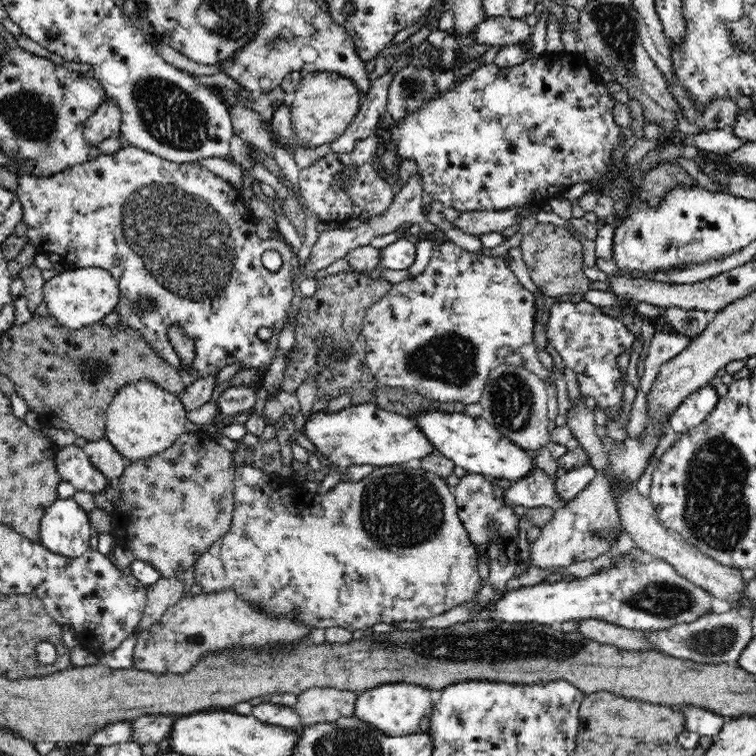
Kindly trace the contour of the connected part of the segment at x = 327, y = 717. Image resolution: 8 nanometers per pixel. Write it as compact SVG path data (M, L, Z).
M314 687L297 696L294 708L304 727L332 722L342 717L355 717L357 695L351 690Z

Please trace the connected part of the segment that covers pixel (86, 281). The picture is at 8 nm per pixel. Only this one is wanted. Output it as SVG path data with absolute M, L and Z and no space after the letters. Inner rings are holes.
M100 267L69 268L63 273L57 273L43 284L43 300L49 314L61 325L78 330L102 321L115 310L120 300L120 287L112 274Z

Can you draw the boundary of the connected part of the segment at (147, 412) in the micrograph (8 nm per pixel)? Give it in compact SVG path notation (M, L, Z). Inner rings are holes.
M142 378L117 390L105 410L105 438L130 462L160 454L172 446L184 432L186 412L178 395L156 386L151 379Z

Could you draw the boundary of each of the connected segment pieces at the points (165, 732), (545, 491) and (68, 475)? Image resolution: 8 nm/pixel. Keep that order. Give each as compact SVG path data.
M176 714L140 716L131 722L132 733L129 740L139 745L142 742L164 743L169 738L172 725L178 717Z
M536 466L527 477L514 481L504 492L504 505L512 508L548 507L556 510L566 504L556 493L555 481L542 469Z
M75 443L59 447L55 454L57 471L64 481L71 482L77 491L102 493L110 480L91 463L83 448Z

